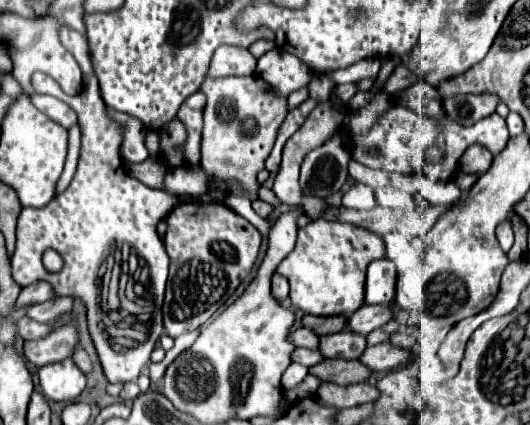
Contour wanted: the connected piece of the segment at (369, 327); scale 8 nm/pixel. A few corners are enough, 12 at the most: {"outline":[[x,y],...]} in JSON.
{"outline":[[363,305],[347,329],[369,335],[393,313],[389,305]]}

